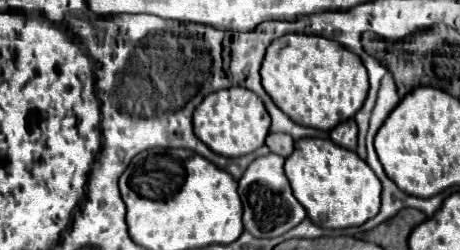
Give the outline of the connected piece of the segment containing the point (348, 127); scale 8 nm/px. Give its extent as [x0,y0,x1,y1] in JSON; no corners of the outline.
[330,119,358,151]

